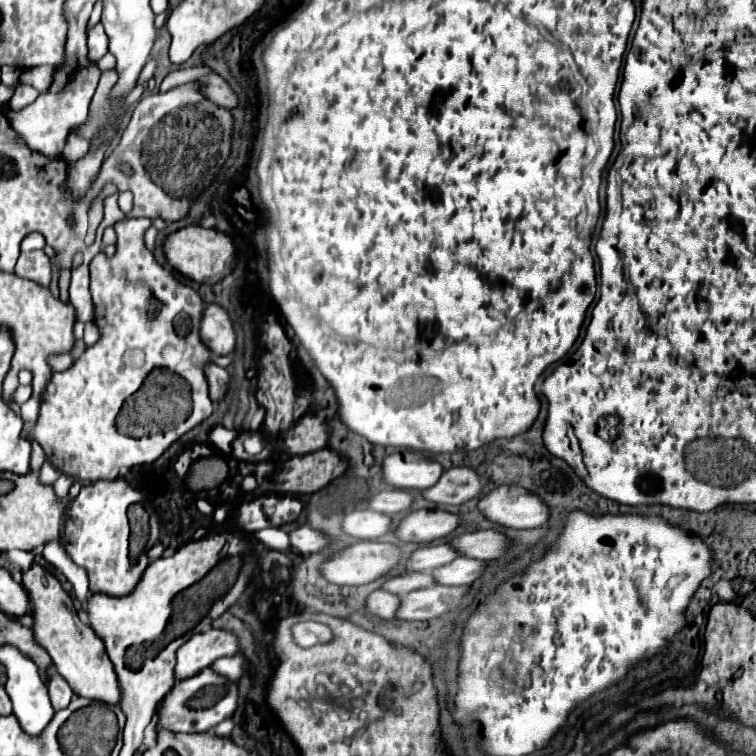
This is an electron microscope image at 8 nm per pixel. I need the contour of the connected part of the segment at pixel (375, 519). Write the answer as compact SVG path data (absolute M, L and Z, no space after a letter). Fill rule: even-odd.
M355 509L343 515L341 529L355 539L377 539L385 533L385 519L381 517L381 513Z

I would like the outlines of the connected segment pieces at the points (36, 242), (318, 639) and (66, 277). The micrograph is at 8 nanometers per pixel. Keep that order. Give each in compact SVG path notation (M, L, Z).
M29 233L21 241L21 251L35 251L35 249L43 249L43 247L45 247L45 239L41 233Z
M315 621L295 623L291 627L291 635L293 635L295 643L301 647L313 647L317 643L327 643L333 637L333 635L329 635L329 629L323 627L323 623L315 623Z
M62 269L59 276L59 288L60 288L60 299L63 302L67 302L68 297L68 287L70 283L71 272L69 269Z

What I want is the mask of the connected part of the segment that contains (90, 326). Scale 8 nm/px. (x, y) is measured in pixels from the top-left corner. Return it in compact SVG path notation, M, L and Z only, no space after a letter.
M85 323L83 341L87 346L95 344L100 339L99 330L95 323Z

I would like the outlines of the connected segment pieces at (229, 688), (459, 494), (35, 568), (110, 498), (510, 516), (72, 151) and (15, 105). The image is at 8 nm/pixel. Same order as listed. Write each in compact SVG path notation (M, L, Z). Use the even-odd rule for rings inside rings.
M203 669L201 673L193 675L193 679L175 683L175 687L161 699L157 707L157 723L171 733L203 733L209 727L231 717L235 709L237 683L213 673L211 669Z
M451 467L451 469L443 471L443 475L439 477L439 481L433 487L423 489L421 495L431 503L461 505L467 499L477 497L481 493L481 485L483 483L473 469Z
M33 563L27 571L23 571L21 585L29 593L31 601L33 639L49 653L53 665L57 667L59 675L71 685L73 693L103 703L119 703L121 695L117 691L117 675L113 671L113 663L109 661L105 647L95 631L83 625L77 617L75 605L63 591L57 577L53 577L43 565Z
M123 479L115 481L95 481L83 485L79 495L69 503L67 523L61 533L61 543L67 555L83 567L89 575L89 591L103 591L109 595L127 595L141 579L147 563L129 559L129 519L127 507L139 503L143 495L129 487Z
M499 485L491 489L479 499L477 509L487 521L509 529L535 529L549 519L547 505L519 485Z
M73 127L73 129L69 131L67 141L65 141L63 157L67 159L67 163L75 163L75 161L79 161L79 159L85 157L87 151L91 149L91 141L85 139L85 137L81 137L81 135L77 135L75 131L77 131L77 127Z
M19 85L17 91L15 91L15 95L11 97L9 105L11 105L13 111L17 111L17 109L23 109L25 105L33 103L37 97L39 97L39 91L37 89L33 89L31 85Z

